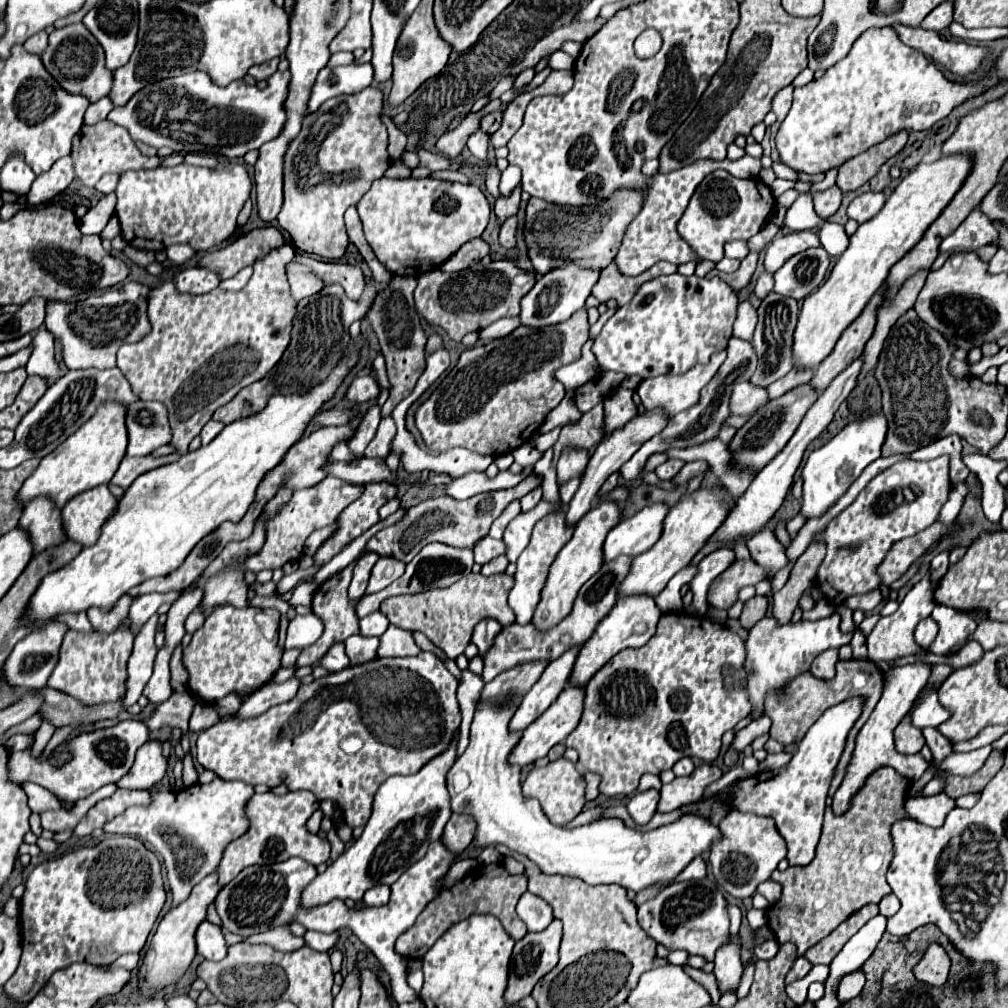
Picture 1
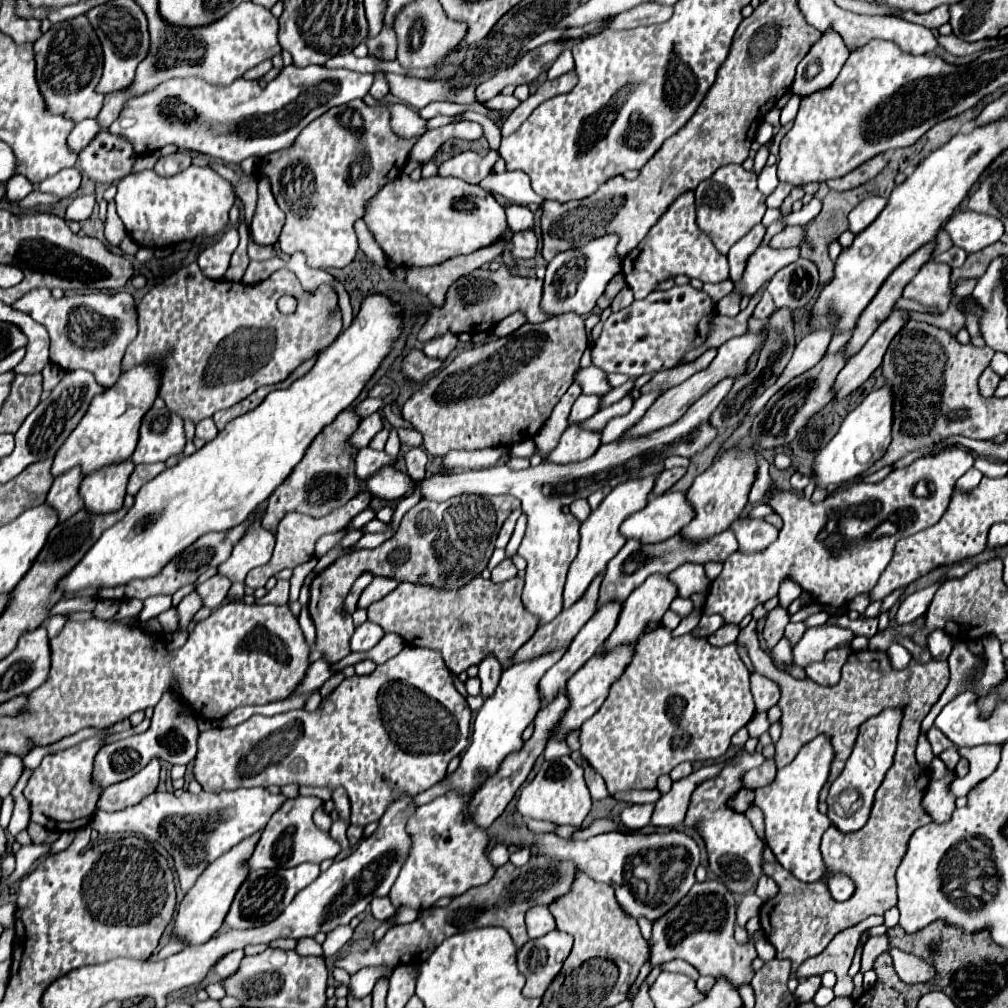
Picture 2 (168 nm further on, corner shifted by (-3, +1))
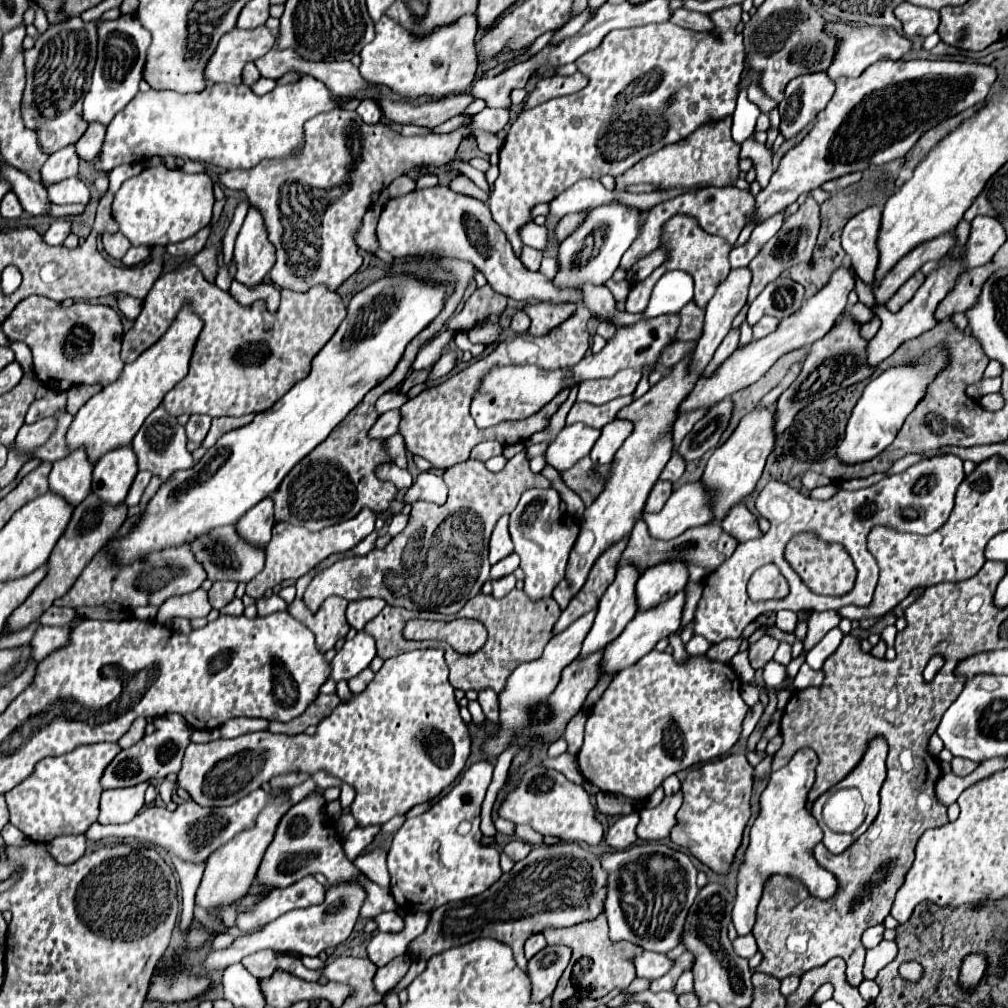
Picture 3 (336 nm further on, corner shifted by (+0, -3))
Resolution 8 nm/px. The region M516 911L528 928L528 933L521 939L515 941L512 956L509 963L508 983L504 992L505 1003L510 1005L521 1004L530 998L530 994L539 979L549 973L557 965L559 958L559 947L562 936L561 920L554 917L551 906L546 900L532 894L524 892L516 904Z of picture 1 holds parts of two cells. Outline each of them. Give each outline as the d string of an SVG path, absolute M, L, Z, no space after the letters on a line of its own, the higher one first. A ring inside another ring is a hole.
M528 891L519 898L516 911L520 920L526 924L528 932L545 930L554 920L553 910L547 901Z
M554 917L547 929L539 932L528 932L521 939L515 941L509 963L508 983L504 992L505 1003L510 1005L521 1004L530 998L530 994L539 979L549 973L557 965L559 947L562 936L561 920Z

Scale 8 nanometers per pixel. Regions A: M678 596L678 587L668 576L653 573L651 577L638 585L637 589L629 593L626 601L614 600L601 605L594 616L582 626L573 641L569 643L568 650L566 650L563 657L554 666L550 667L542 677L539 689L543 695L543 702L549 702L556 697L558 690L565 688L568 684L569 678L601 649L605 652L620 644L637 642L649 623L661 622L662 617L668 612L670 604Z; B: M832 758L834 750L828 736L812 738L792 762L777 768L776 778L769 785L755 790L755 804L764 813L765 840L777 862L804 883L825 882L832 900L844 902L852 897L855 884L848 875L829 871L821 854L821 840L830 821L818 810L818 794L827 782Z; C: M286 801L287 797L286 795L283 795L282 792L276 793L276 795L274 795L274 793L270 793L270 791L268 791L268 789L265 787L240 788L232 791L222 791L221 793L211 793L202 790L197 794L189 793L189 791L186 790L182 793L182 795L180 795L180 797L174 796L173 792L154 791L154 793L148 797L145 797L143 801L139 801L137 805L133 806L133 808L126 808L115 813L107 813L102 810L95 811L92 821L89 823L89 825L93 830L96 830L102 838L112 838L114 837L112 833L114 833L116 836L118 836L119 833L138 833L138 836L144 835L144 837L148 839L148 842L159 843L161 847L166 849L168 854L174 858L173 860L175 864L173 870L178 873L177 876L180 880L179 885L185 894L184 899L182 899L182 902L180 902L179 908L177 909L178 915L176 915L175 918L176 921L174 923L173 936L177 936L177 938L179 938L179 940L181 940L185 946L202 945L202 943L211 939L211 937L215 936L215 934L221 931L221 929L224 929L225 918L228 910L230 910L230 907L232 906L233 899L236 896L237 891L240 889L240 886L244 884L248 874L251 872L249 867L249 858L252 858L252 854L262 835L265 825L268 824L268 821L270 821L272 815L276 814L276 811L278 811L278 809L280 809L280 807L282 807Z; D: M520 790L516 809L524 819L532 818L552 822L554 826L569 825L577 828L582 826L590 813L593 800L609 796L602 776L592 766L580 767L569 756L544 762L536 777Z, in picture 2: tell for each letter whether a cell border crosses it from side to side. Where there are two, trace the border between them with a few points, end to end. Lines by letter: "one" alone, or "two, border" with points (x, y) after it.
A: two, border (623, 602), (615, 626), (602, 645), (602, 648)
B: one
C: two, border (262, 830), (257, 830), (245, 836), (222, 855), (212, 860), (184, 893)
D: two, border (583, 768), (583, 779), (589, 795), (593, 799)

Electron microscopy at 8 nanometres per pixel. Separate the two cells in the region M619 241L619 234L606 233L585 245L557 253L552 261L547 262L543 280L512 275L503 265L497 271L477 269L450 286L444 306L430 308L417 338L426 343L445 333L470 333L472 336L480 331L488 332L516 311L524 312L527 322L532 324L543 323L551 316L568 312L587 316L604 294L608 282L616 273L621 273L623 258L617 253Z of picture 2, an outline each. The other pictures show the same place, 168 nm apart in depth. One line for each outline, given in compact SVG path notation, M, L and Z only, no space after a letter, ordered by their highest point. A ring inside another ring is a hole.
M606 233L585 245L557 253L552 261L547 262L546 277L543 279L542 310L551 316L568 312L580 316L590 314L597 299L604 294L608 282L616 273L621 273L623 258L617 253L619 241L619 234Z
M505 266L497 271L477 269L472 274L461 277L450 286L444 306L432 306L427 314L427 321L418 333L421 343L426 343L445 333L460 335L461 333L480 333L493 330L493 327L511 313L524 312L527 322L532 324L543 323L551 315L544 312L541 306L543 294L543 280L512 275Z

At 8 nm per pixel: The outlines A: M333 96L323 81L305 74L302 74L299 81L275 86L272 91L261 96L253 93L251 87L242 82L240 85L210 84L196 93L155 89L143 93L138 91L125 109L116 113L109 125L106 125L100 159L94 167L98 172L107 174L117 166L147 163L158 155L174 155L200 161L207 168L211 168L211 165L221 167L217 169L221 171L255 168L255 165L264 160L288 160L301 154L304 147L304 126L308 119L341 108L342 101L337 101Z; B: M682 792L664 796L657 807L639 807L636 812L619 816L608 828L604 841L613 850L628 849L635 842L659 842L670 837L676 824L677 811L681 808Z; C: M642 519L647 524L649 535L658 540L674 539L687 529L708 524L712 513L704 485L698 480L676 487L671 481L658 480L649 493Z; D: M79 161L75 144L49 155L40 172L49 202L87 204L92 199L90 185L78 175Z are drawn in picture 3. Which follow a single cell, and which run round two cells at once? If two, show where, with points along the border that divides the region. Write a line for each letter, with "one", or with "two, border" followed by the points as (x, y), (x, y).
A: one
B: two, border (638, 811), (639, 820), (635, 831), (639, 840)
C: two, border (675, 486), (658, 511), (644, 512)
D: two, border (78, 175), (68, 176), (55, 183), (44, 184)

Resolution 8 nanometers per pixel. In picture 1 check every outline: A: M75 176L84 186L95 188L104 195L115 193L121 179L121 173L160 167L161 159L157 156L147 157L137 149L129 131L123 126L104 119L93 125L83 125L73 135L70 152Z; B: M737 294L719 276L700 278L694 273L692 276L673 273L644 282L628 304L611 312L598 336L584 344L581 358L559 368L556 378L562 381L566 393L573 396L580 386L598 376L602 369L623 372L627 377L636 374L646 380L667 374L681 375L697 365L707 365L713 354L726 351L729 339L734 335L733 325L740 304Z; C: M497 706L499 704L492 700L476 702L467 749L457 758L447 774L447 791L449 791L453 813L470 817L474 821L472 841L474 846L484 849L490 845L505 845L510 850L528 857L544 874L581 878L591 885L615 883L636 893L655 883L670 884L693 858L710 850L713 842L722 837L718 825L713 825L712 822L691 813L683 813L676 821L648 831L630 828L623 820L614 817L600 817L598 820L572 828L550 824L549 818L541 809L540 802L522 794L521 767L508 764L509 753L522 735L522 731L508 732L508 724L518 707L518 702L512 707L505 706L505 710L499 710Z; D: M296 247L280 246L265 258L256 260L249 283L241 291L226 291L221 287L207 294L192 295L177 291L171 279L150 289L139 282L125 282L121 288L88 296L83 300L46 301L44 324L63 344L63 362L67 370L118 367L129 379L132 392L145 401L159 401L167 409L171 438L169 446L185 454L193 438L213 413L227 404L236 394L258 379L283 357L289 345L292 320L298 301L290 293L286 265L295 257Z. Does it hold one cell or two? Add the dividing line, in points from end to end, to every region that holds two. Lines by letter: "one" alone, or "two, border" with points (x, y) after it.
A: two, border (120, 173), (107, 172), (94, 187)
B: two, border (595, 338), (591, 350), (601, 369)
C: one
D: two, border (150, 289), (146, 311), (151, 329), (139, 341), (123, 344), (116, 351), (116, 366)

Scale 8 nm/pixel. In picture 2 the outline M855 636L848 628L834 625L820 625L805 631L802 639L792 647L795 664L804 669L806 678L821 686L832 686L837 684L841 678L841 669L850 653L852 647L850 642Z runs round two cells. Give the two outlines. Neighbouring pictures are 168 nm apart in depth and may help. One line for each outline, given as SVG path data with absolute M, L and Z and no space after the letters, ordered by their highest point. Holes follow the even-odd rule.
M820 625L805 631L802 639L792 647L795 664L801 668L806 665L822 661L830 649L851 642L855 636L848 628L834 625Z
M850 642L830 649L822 661L810 663L803 668L806 678L821 686L837 684L841 678L842 666L852 651Z

